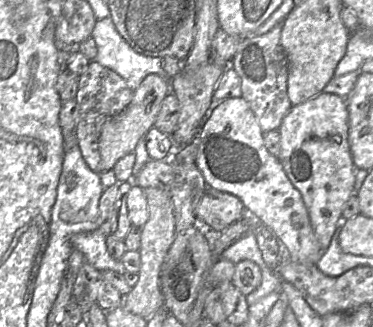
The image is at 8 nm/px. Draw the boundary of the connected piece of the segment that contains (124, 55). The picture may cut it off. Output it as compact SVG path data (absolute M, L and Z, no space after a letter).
M110 16L96 21L91 36L97 46L93 61L116 72L133 92L150 74L166 77L163 58L135 52L118 33Z

